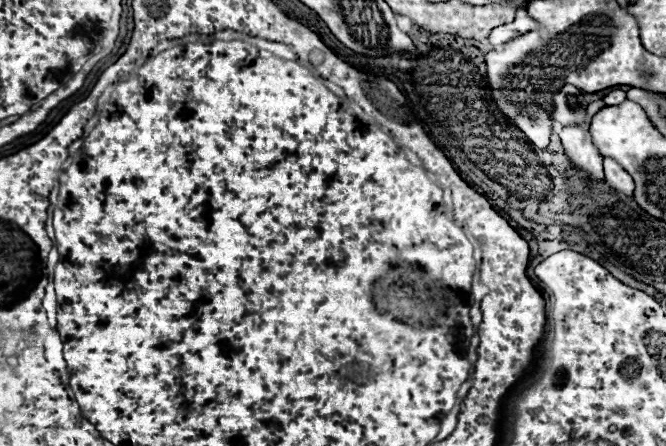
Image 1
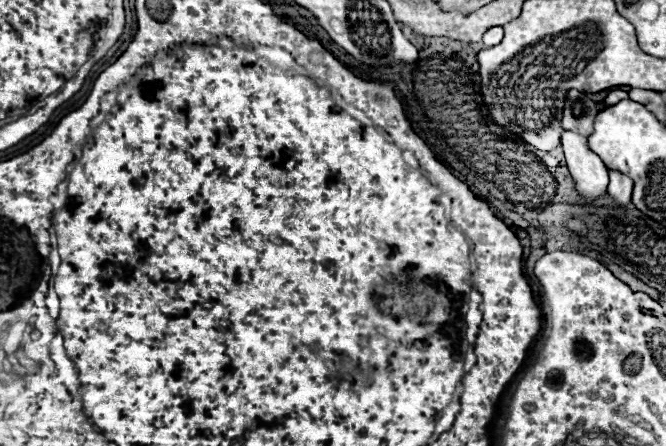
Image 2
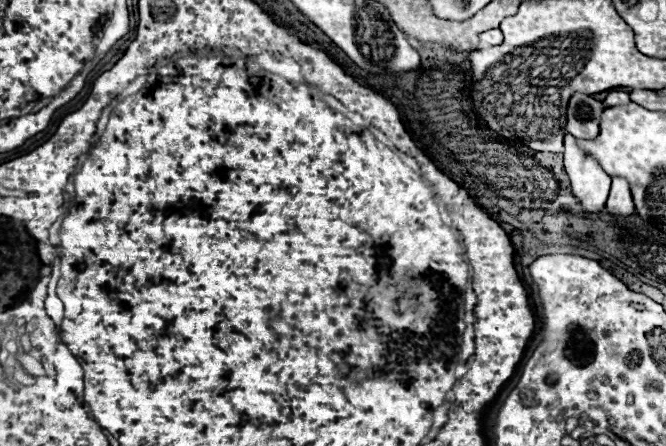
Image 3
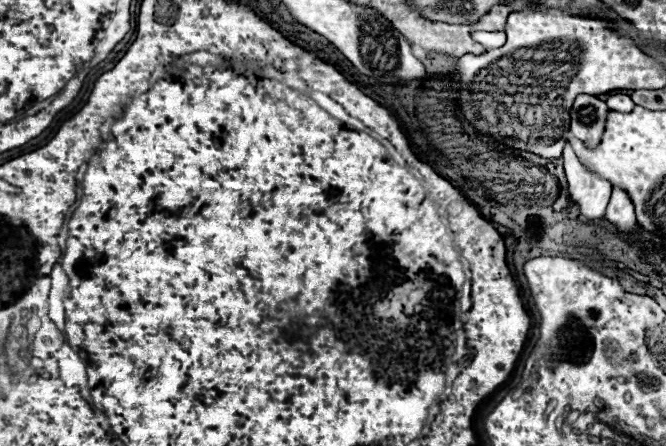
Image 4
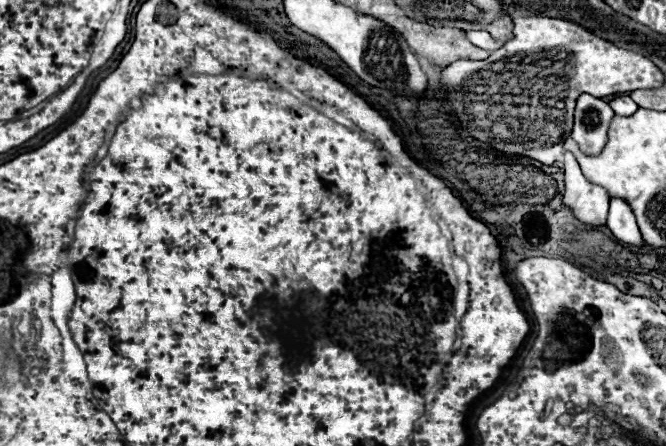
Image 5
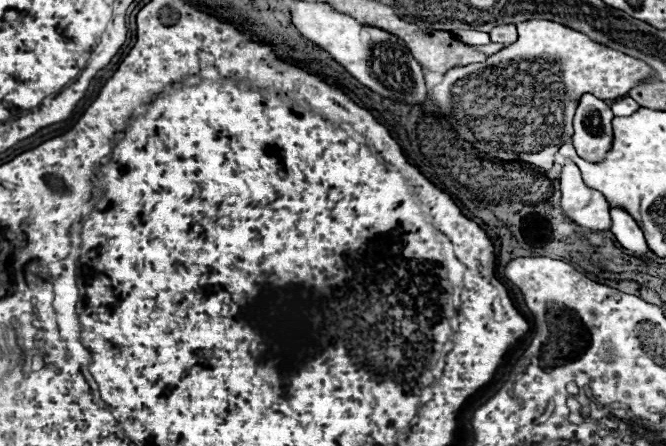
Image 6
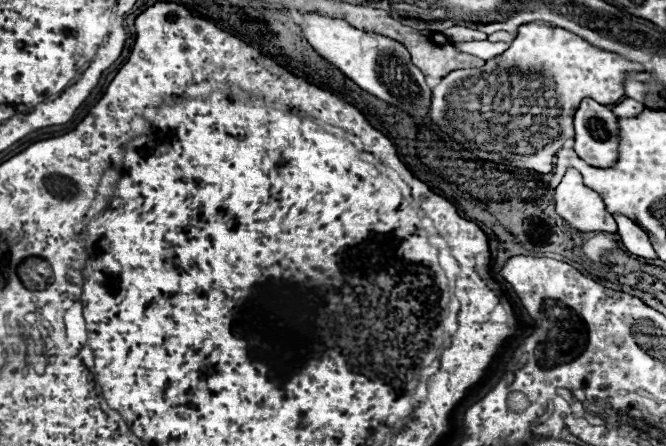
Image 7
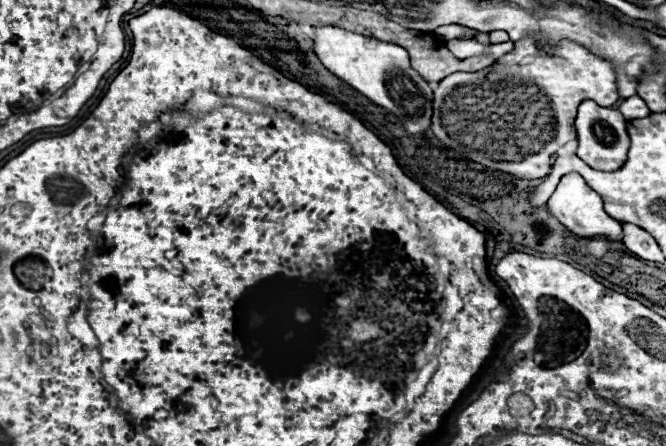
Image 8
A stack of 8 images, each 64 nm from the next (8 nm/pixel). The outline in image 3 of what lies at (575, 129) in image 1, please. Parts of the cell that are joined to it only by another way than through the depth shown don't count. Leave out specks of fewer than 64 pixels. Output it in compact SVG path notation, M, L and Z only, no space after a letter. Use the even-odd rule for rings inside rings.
M564 136L564 166L572 182L572 192L580 198L586 212L598 212L606 206L610 178L602 166L578 146L578 138Z

